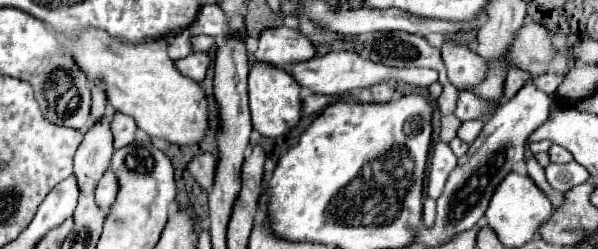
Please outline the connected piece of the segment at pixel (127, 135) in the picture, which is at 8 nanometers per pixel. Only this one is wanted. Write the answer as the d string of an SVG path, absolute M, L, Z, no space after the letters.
M116 113L114 115L114 149L122 149L134 141L136 121L130 115Z

